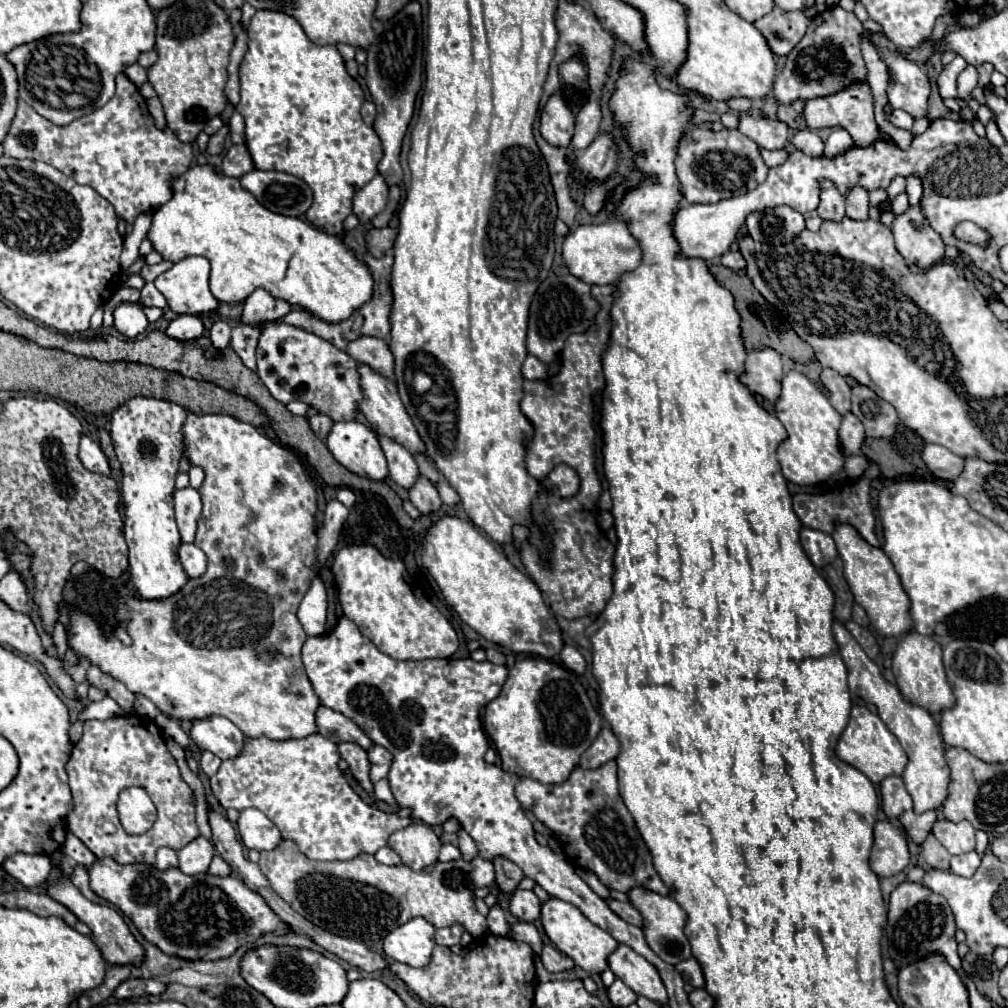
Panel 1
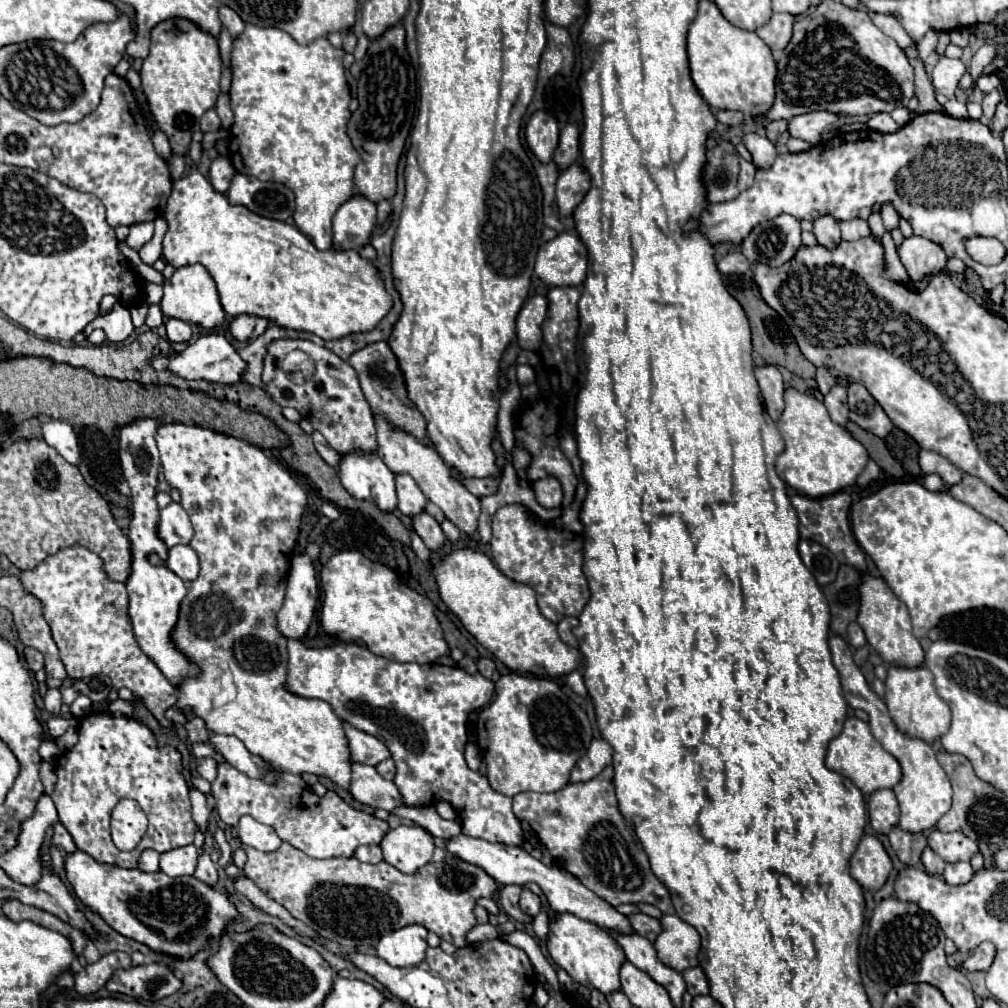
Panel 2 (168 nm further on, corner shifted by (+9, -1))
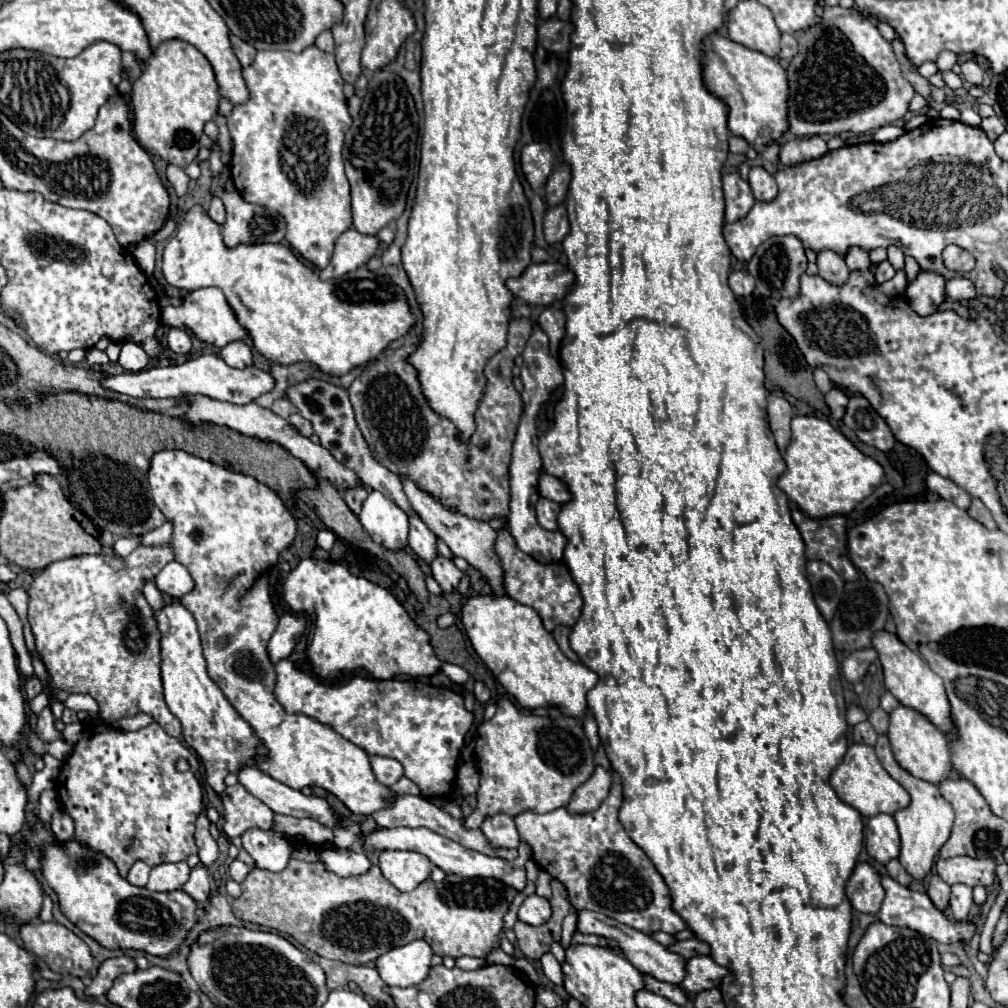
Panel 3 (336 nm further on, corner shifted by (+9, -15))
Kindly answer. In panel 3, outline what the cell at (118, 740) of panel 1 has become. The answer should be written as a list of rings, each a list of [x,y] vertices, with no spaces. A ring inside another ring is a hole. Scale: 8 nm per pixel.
[[[151,722],[149,726],[145,726],[145,728],[137,730],[137,732],[123,732],[123,730],[117,730],[117,728],[109,726],[109,724],[91,724],[91,726],[87,726],[87,728],[83,730],[81,740],[75,744],[71,756],[65,760],[65,764],[63,764],[63,768],[61,768],[61,774],[59,774],[57,782],[55,782],[55,790],[57,790],[59,798],[61,798],[61,804],[63,804],[63,808],[69,812],[69,816],[71,816],[73,822],[75,822],[75,836],[73,836],[73,838],[75,838],[79,844],[85,844],[85,846],[93,848],[95,852],[101,852],[101,854],[109,856],[109,860],[115,862],[115,866],[117,866],[117,870],[119,870],[119,874],[121,874],[123,878],[127,878],[129,868],[131,868],[137,860],[143,860],[143,862],[147,862],[149,866],[159,866],[159,864],[165,864],[165,862],[181,862],[181,860],[187,860],[191,854],[197,854],[197,844],[195,844],[193,834],[195,834],[195,818],[199,816],[199,812],[201,812],[201,808],[203,808],[203,804],[201,804],[201,786],[199,786],[199,782],[197,782],[197,778],[195,778],[195,772],[193,772],[191,768],[189,768],[187,772],[179,772],[179,770],[177,770],[177,760],[179,760],[179,758],[185,758],[185,760],[189,762],[189,766],[199,766],[197,756],[195,756],[185,744],[181,744],[177,738],[169,736],[169,734],[167,734],[159,724],[155,724],[155,722]]]

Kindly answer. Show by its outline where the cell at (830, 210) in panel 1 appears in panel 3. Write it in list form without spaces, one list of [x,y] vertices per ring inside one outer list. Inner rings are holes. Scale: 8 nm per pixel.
[[[819,252],[817,254],[817,266],[819,266],[819,276],[825,278],[831,284],[843,284],[849,276],[849,268],[837,252]]]

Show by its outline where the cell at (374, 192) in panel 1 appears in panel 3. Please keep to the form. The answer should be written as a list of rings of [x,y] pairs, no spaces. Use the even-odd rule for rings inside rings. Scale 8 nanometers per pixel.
[[[355,228],[345,230],[335,242],[335,252],[329,266],[321,270],[319,276],[323,280],[329,280],[357,270],[359,266],[367,264],[367,260],[375,254],[377,246],[379,246],[377,236],[365,236]]]

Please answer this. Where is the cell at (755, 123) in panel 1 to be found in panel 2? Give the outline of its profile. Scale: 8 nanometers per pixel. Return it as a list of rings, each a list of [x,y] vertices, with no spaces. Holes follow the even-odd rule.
[[[745,134],[743,138],[743,144],[747,146],[747,150],[751,152],[753,156],[753,164],[761,170],[767,170],[773,162],[775,162],[775,146],[765,138],[765,136],[759,136],[759,134]]]

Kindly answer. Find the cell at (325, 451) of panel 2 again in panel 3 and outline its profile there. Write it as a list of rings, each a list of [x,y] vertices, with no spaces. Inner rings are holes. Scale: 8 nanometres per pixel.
[[[357,484],[357,486],[353,486],[353,488],[345,488],[345,492],[343,492],[341,496],[343,496],[343,500],[347,502],[347,506],[357,514],[359,508],[361,508],[361,502],[363,502],[365,496],[367,496],[367,488],[365,488],[363,484]]]

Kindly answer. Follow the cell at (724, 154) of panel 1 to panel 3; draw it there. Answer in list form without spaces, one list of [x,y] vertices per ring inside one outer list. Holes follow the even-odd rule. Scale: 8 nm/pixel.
[[[723,174],[723,192],[725,192],[725,222],[741,220],[751,206],[755,204],[755,198],[743,182],[739,174]]]

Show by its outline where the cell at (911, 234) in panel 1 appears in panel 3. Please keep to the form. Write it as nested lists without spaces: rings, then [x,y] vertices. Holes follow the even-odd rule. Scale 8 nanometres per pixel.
[[[921,270],[917,278],[909,282],[905,298],[917,314],[927,316],[935,312],[945,298],[945,278],[939,272]]]

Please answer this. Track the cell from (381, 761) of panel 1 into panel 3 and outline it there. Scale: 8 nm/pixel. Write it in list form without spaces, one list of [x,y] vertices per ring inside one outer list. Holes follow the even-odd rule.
[[[405,776],[401,780],[397,780],[397,784],[393,784],[391,790],[395,794],[419,794],[419,788],[409,778],[405,778]]]

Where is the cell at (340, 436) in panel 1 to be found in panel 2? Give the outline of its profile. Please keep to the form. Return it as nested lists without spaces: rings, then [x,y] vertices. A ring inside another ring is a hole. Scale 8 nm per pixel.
[[[343,454],[339,466],[341,484],[357,500],[369,500],[383,512],[397,510],[395,476],[375,454]]]

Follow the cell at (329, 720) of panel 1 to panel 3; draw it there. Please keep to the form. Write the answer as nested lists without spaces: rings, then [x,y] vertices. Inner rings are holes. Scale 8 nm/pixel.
[[[369,756],[369,762],[371,762],[371,768],[373,768],[373,774],[375,774],[377,782],[381,782],[385,786],[395,784],[403,776],[403,766],[393,758]]]

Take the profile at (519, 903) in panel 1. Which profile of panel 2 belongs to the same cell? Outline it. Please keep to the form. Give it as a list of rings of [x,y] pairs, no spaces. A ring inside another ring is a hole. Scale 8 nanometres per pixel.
[[[523,888],[523,894],[521,894],[521,908],[529,914],[529,916],[537,916],[539,910],[541,910],[541,898],[537,894],[533,894],[531,890]]]

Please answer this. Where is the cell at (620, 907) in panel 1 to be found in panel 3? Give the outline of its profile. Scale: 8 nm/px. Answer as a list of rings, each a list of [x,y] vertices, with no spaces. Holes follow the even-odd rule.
[[[683,940],[683,942],[673,942],[671,946],[667,946],[667,950],[679,954],[681,958],[693,958],[693,956],[699,956],[699,954],[709,954],[709,946],[701,940]]]

